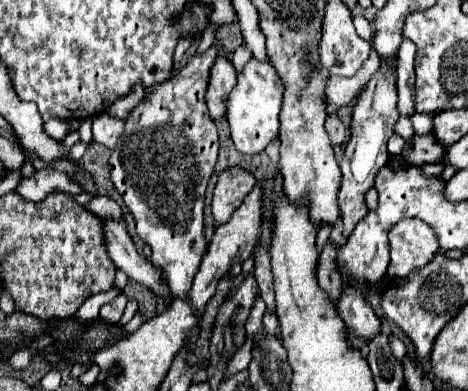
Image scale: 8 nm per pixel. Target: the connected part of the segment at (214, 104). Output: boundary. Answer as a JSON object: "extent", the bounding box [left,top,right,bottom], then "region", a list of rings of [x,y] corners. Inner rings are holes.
{"extent":[206,57,236,121],"region":[[[224,57],[216,59],[210,69],[210,81],[208,81],[208,91],[206,91],[206,105],[214,121],[224,117],[226,97],[230,95],[234,85],[236,85],[236,69],[232,61]]]}

